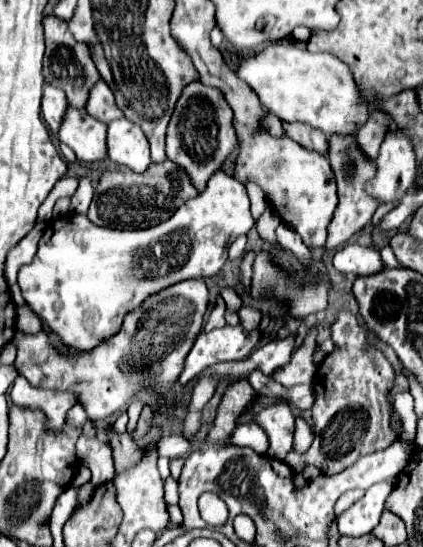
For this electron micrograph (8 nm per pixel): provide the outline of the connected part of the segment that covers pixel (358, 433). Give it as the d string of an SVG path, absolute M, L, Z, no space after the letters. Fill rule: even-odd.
M339 313L337 321L331 325L331 339L337 343L339 349L329 353L323 363L317 367L315 379L313 379L313 393L315 393L315 405L313 405L313 431L315 439L311 447L305 453L289 453L285 457L285 463L301 473L305 465L315 465L323 471L323 475L337 475L351 467L359 457L375 453L379 449L385 449L393 443L393 431L389 429L389 389L393 387L395 369L385 359L385 355L377 347L369 347L367 351L361 351L361 345L367 343L367 331L361 325L361 317L357 313Z

